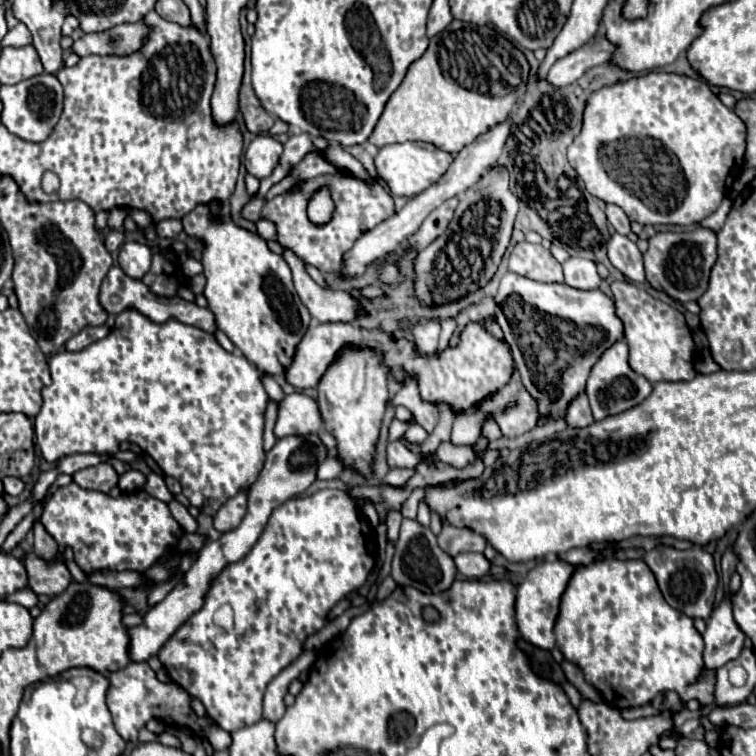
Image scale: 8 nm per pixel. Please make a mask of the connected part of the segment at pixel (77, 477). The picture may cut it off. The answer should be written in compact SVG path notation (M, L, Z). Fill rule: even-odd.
M99 463L95 467L87 467L87 469L73 473L73 481L81 489L93 489L101 493L109 493L117 485L117 479L119 475L109 463Z

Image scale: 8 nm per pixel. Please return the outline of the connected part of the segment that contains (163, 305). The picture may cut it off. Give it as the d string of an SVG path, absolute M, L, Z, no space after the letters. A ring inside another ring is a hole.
M111 267L109 273L105 275L105 279L103 279L103 283L101 283L99 301L101 301L103 309L107 309L107 313L115 313L115 315L119 315L121 311L127 311L127 309L135 309L135 311L139 311L141 315L149 317L153 323L165 323L165 321L169 321L169 319L177 319L177 321L181 321L181 323L201 327L201 329L207 331L207 333L213 333L213 331L217 329L217 327L215 327L213 313L211 313L209 309L201 309L201 307L197 307L195 303L183 301L181 297L159 297L159 295L155 295L143 281L137 281L137 279L127 277L127 275L121 271L121 267Z

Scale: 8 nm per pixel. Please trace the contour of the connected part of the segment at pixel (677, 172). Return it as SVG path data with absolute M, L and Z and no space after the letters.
M649 71L647 75L631 77L627 81L617 81L613 85L601 87L599 91L595 91L587 99L587 105L585 105L585 111L583 111L581 133L573 139L567 157L569 157L571 165L577 171L577 177L581 177L585 189L591 195L595 195L601 201L605 201L605 203L619 205L631 221L637 221L641 225L693 225L693 223L701 223L705 217L709 217L711 213L715 213L717 207L719 207L719 203L723 201L723 197L729 193L735 177L739 175L739 171L743 167L745 139L747 139L747 127L745 127L745 123L729 107L725 107L717 99L717 95L709 89L709 85L705 81L691 79L691 77L679 75L679 73Z

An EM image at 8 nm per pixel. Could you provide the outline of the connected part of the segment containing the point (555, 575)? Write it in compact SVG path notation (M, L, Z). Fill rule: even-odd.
M565 559L543 561L537 567L533 567L527 573L527 579L517 587L517 603L515 603L517 627L519 627L521 637L525 637L529 643L533 643L541 649L553 649L555 647L553 627L557 623L557 617L559 617L561 597L569 585L569 579L573 577L575 569L577 569L577 565L571 565Z

